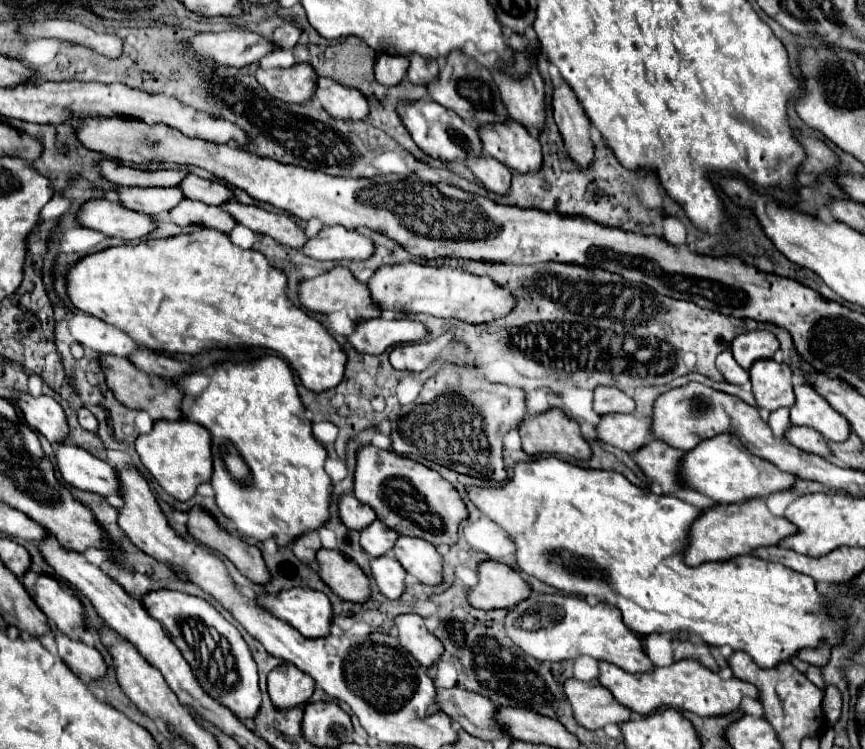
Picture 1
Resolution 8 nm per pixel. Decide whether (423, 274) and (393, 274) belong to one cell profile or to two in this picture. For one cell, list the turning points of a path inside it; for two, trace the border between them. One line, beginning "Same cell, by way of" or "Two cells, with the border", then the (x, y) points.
Same cell, by way of (408, 270)

